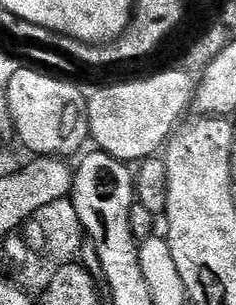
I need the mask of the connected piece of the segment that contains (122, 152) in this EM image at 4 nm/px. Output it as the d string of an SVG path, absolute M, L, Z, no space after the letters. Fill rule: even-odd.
M175 68L151 82L119 84L97 91L87 100L87 129L92 143L126 164L154 157L176 131L185 110L194 103L196 85L192 73Z

